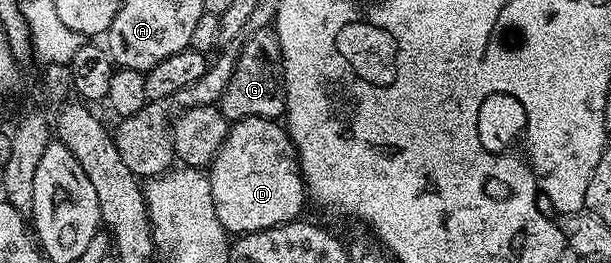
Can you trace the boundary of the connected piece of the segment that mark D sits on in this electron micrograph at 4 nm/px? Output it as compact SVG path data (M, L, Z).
M248 116L233 123L226 134L224 144L216 152L214 161L208 167L212 201L216 217L230 236L241 236L276 228L285 222L293 222L305 206L308 206L306 185L302 169L298 166L298 153L292 144L290 134L281 121L260 116Z

